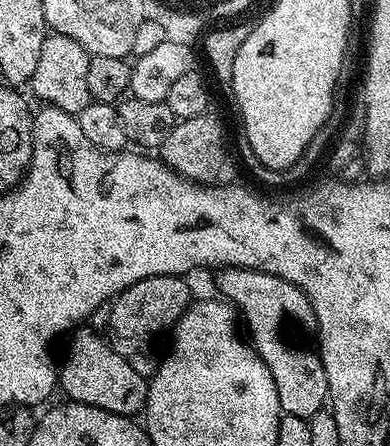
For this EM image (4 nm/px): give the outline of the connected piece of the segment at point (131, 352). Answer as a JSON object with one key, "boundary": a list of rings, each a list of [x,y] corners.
{"boundary":[[[150,276],[133,282],[124,292],[110,301],[111,313],[107,324],[111,327],[109,339],[117,354],[137,370],[137,374],[150,378],[159,366],[160,357],[155,356],[159,339],[166,337],[174,329],[183,313],[191,307],[193,295],[188,281],[181,276]]]}

